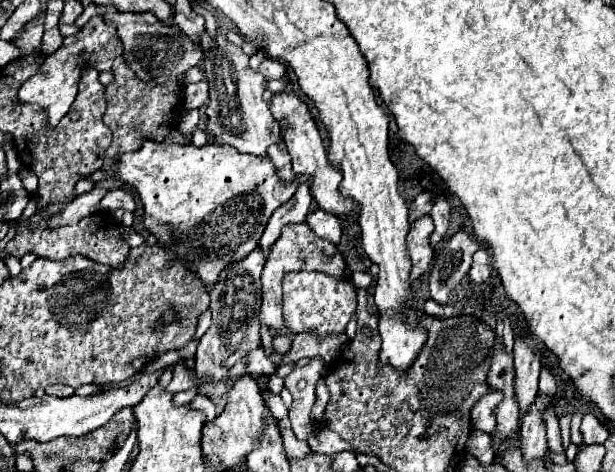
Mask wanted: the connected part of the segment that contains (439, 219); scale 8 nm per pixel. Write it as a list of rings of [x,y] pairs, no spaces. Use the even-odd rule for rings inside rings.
[[[435,195],[433,197],[433,209],[429,213],[431,219],[433,219],[433,223],[435,223],[435,231],[429,237],[431,239],[431,245],[441,243],[441,239],[445,237],[445,231],[449,227],[449,211],[451,211],[451,207],[449,207],[447,199],[443,195]]]

